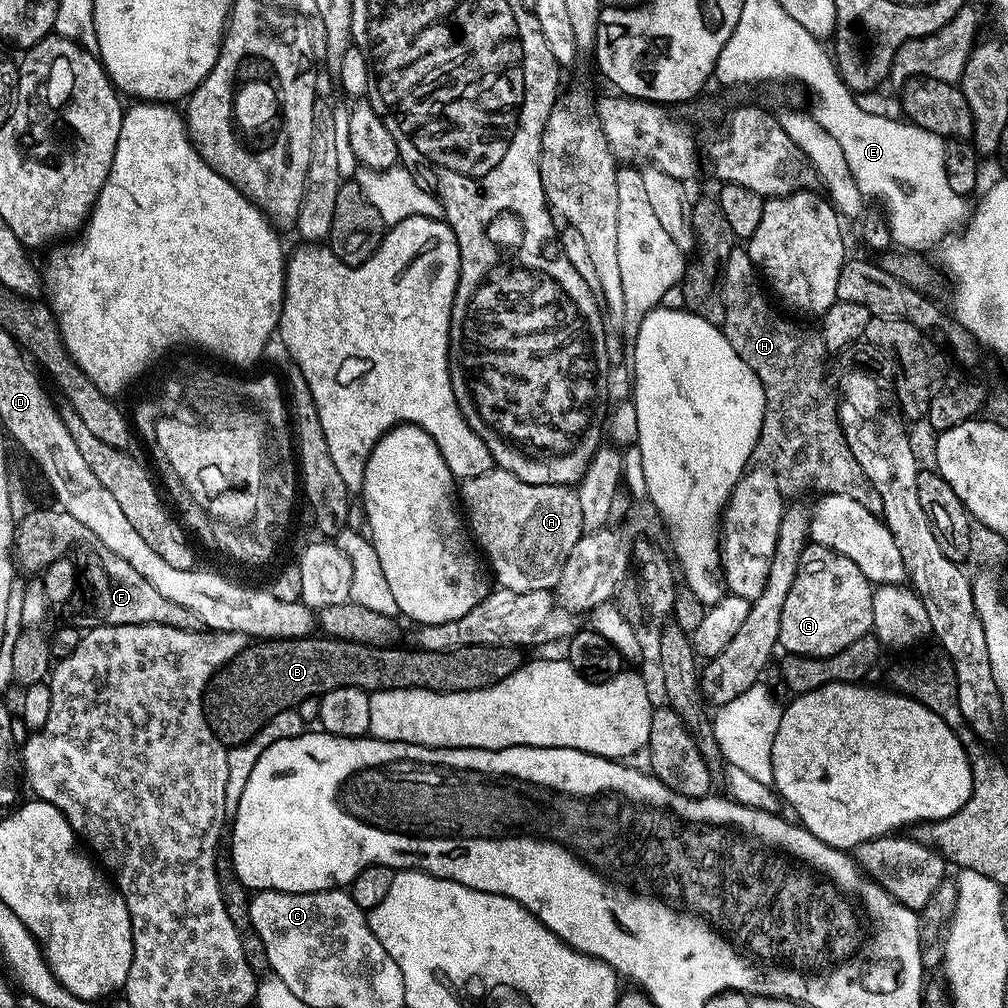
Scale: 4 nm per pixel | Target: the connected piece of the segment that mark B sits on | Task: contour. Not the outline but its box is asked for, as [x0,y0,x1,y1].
[204,638,526,746]

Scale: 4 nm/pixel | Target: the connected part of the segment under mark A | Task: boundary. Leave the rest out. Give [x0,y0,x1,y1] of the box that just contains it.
[458,467,586,592]

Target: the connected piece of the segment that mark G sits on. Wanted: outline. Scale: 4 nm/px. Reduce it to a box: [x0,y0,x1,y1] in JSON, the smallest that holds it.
[779,544,874,656]

